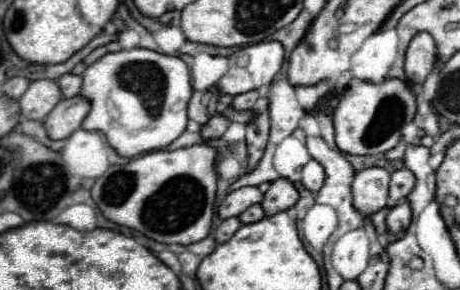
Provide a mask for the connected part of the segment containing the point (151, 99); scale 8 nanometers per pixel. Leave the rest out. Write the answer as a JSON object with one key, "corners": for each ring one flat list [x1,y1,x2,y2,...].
{"corners":[[150,49,106,53,82,73,80,97,90,103,82,129,102,131,110,147,126,159,158,151,168,147,186,129,186,107,192,93,190,71,180,57]]}

